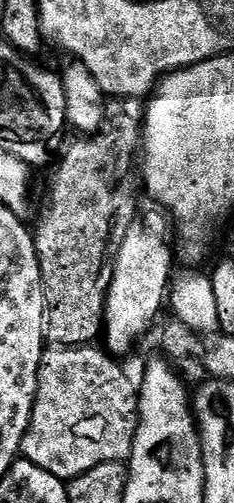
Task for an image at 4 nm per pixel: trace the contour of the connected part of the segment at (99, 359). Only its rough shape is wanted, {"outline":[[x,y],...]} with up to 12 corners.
{"outline":[[99,349],[42,350],[20,453],[67,483],[125,462],[138,389]]}

